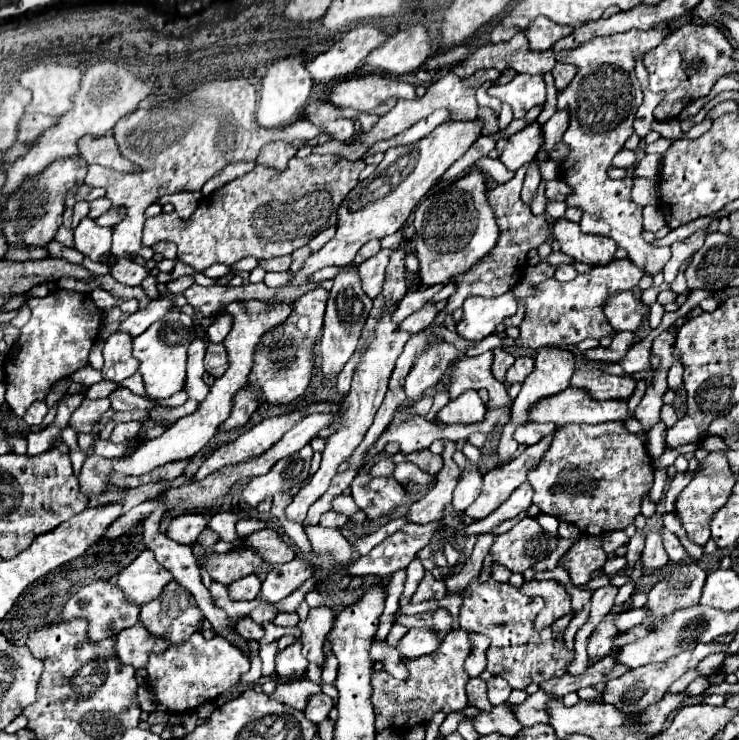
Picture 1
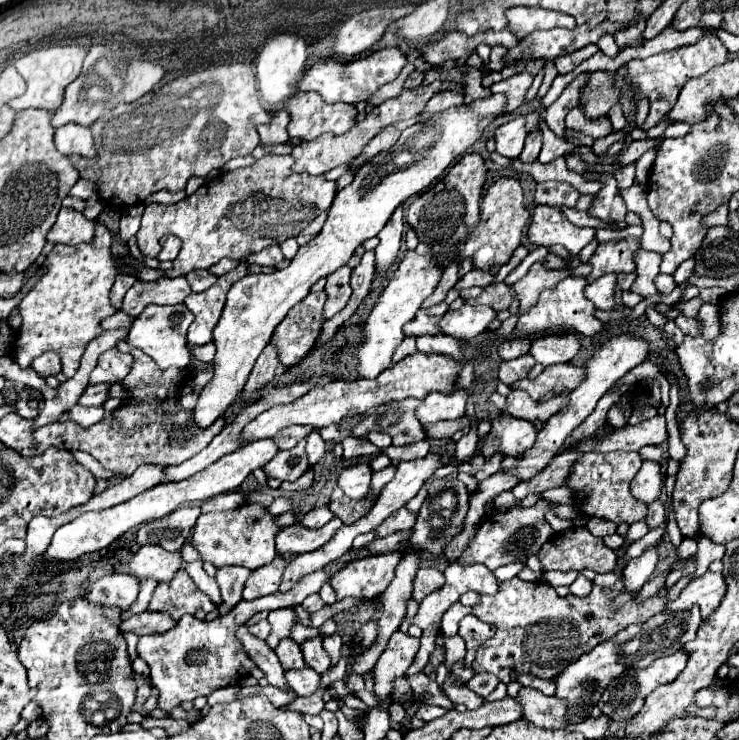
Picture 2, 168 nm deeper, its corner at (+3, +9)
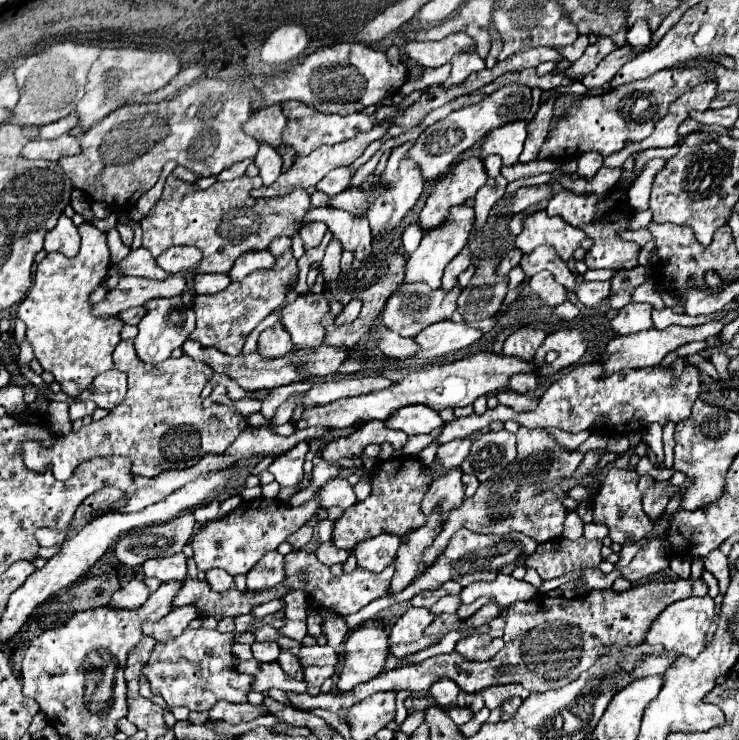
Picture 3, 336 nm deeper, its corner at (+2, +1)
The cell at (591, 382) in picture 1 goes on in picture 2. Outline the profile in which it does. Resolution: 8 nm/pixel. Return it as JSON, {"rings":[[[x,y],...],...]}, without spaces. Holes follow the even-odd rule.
{"rings":[[[559,363],[559,365],[547,367],[535,379],[521,379],[519,383],[511,383],[509,389],[523,389],[531,395],[531,399],[541,399],[551,389],[567,395],[579,385],[583,375],[585,375],[585,367],[579,367],[573,363]]]}

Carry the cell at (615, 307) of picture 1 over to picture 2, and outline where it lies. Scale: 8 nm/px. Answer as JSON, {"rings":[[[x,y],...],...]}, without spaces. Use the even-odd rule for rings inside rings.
{"rings":[[[603,275],[585,287],[585,297],[593,301],[597,309],[613,309],[615,305],[615,275]]]}

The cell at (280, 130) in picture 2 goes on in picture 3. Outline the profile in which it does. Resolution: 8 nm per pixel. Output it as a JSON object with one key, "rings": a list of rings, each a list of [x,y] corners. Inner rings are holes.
{"rings":[[[270,105],[266,109],[260,109],[244,123],[246,135],[252,135],[258,139],[258,143],[266,143],[270,147],[282,145],[282,131],[286,127],[286,117],[282,115],[280,105]]]}

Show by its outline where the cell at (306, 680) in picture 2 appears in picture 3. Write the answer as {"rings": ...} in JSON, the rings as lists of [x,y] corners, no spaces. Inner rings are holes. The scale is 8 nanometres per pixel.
{"rings":[[[248,659],[248,661],[238,661],[236,669],[240,673],[248,673],[254,677],[254,683],[252,683],[254,691],[268,691],[270,687],[276,687],[282,691],[296,691],[296,693],[306,691],[306,683],[296,681],[290,675],[286,675],[276,661],[274,663],[260,663],[256,659]]]}

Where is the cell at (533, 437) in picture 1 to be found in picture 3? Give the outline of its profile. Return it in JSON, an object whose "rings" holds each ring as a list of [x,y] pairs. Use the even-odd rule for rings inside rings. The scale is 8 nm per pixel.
{"rings":[[[506,429],[498,433],[484,433],[472,443],[472,451],[460,467],[464,473],[474,473],[478,481],[488,481],[510,463],[516,461],[516,435]]]}

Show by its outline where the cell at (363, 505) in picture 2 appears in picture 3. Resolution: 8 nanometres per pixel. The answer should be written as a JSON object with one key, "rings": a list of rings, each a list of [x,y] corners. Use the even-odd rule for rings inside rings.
{"rings":[[[400,455],[398,459],[388,459],[388,461],[384,461],[376,471],[378,471],[378,473],[374,473],[374,477],[372,477],[372,481],[370,481],[370,483],[372,483],[372,493],[370,493],[364,501],[356,503],[356,505],[352,505],[352,507],[348,507],[348,509],[344,509],[344,515],[334,523],[332,541],[334,541],[334,545],[340,547],[340,549],[350,551],[358,541],[364,541],[364,539],[368,539],[368,537],[376,537],[376,533],[386,533],[386,531],[390,531],[390,533],[402,537],[406,531],[418,529],[418,527],[424,525],[424,519],[426,519],[426,517],[424,517],[422,509],[420,509],[420,501],[422,501],[422,497],[424,497],[424,493],[426,493],[430,481],[428,481],[428,477],[424,475],[422,463],[420,463],[418,459],[414,459],[414,457]]]}

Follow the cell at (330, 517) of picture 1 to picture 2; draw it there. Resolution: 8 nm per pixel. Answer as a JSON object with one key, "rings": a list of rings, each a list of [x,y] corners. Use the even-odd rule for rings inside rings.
{"rings":[[[319,507],[319,509],[311,509],[309,513],[305,513],[299,521],[301,527],[307,527],[307,529],[319,529],[323,527],[325,523],[329,523],[333,519],[329,507]]]}

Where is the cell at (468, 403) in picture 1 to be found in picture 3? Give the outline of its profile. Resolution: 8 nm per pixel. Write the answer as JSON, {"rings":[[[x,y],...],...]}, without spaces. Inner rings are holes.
{"rings":[[[408,405],[400,411],[396,411],[388,421],[388,427],[392,429],[402,429],[408,435],[416,433],[432,433],[444,425],[444,419],[440,417],[438,411],[430,407],[420,407],[420,405]]]}

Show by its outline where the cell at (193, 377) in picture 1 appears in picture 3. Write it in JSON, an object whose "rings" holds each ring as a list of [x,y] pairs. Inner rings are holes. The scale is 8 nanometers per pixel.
{"rings":[[[292,251],[282,253],[276,257],[274,269],[260,269],[252,271],[246,279],[238,283],[230,283],[224,291],[214,295],[198,295],[194,301],[194,313],[196,313],[196,329],[192,331],[190,339],[198,341],[202,347],[214,347],[228,355],[240,355],[244,337],[274,309],[278,309],[284,303],[284,297],[288,293],[288,287],[292,285],[294,275],[298,273],[296,259]]]}

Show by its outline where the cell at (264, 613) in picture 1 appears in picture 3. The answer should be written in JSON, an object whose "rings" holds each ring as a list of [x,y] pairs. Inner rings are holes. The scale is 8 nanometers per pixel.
{"rings":[[[272,551],[260,559],[260,563],[246,575],[248,577],[248,591],[266,591],[284,579],[284,555]]]}

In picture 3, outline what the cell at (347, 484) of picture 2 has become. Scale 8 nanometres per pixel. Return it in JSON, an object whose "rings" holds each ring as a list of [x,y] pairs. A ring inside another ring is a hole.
{"rings":[[[330,479],[318,497],[306,501],[300,507],[290,507],[280,499],[256,499],[256,501],[244,501],[240,507],[230,511],[220,521],[208,523],[192,537],[192,549],[194,549],[194,561],[200,571],[208,569],[224,569],[230,575],[248,573],[268,551],[276,551],[280,543],[286,541],[288,535],[292,535],[298,527],[302,527],[308,519],[316,515],[318,507],[332,507],[340,505],[342,509],[356,503],[354,487],[346,479]]]}

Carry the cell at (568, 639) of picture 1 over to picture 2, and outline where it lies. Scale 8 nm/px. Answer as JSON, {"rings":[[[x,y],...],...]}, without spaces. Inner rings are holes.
{"rings":[[[578,576],[577,579],[570,585],[569,590],[575,596],[587,596],[593,586],[593,582],[588,580],[585,576]]]}

